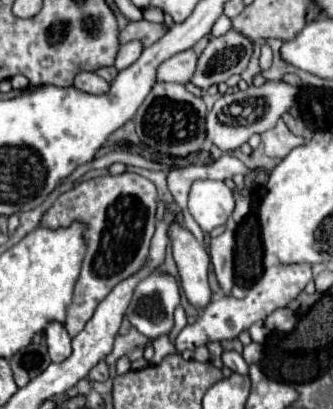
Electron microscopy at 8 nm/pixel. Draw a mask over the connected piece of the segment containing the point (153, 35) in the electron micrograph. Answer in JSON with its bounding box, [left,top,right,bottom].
[120,20,168,46]

